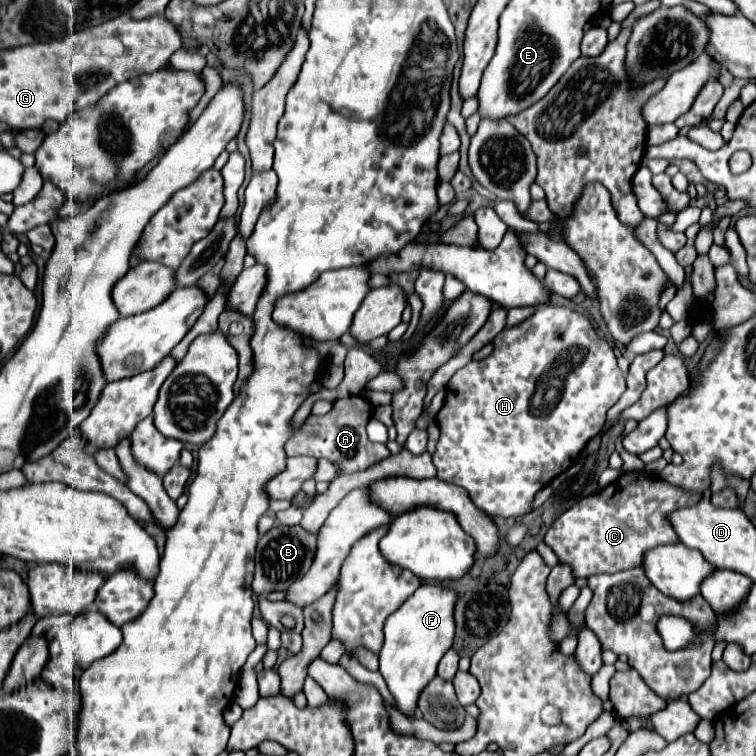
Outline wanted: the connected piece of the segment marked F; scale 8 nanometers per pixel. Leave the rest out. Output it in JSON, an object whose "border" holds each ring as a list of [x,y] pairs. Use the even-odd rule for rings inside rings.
{"border":[[[420,584],[420,588],[386,618],[384,646],[380,650],[380,674],[384,676],[402,712],[414,714],[418,694],[436,676],[436,666],[440,658],[454,642],[456,600],[458,594],[452,588],[440,584]]]}

